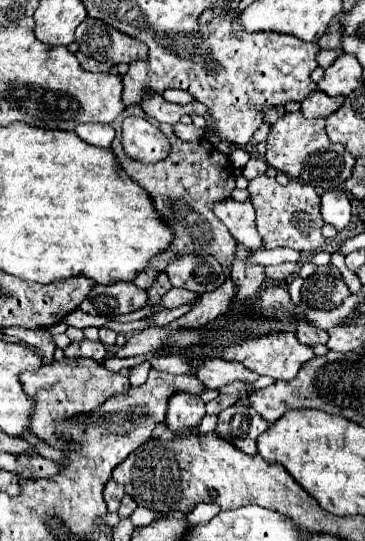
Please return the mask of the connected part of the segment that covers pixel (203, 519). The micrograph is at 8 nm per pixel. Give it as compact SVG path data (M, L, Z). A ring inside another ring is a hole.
M199 503L193 511L187 514L187 518L191 525L197 525L209 522L219 512L220 507L216 503Z

